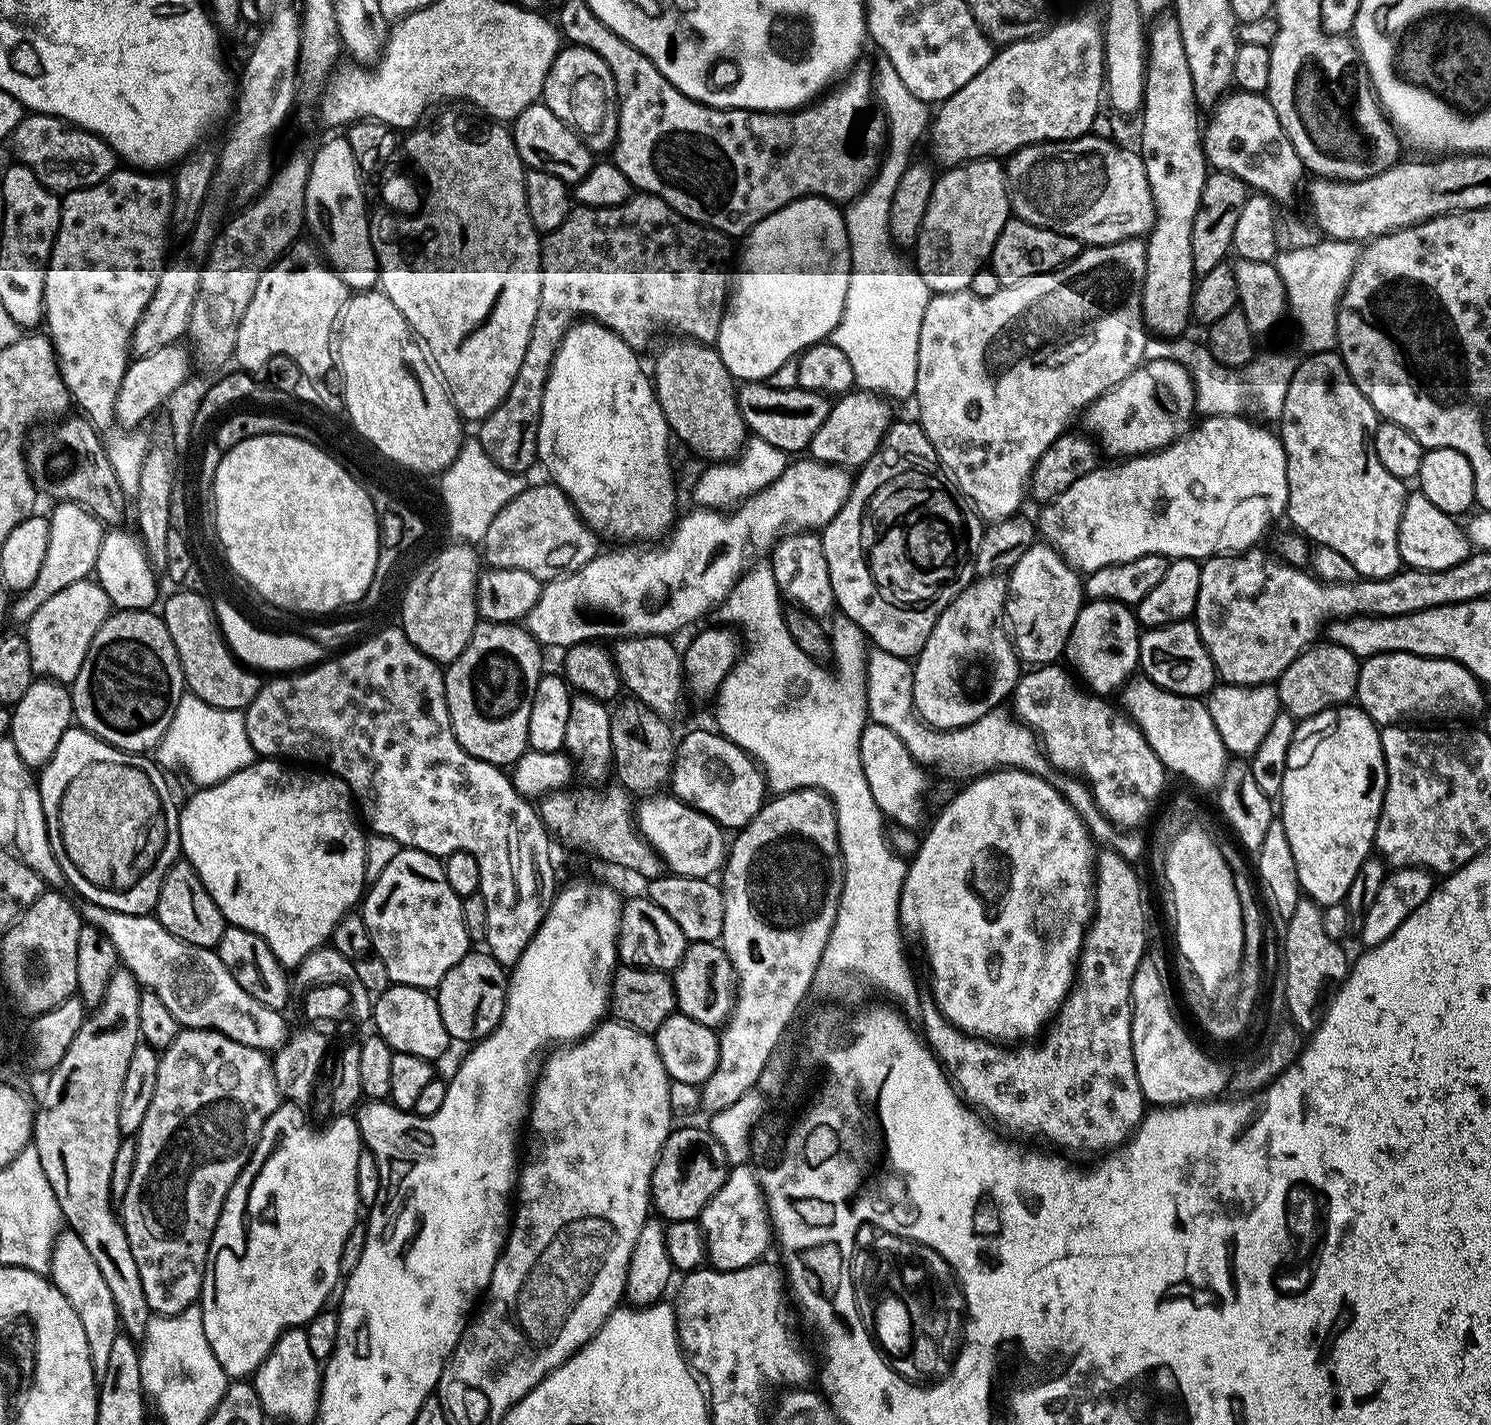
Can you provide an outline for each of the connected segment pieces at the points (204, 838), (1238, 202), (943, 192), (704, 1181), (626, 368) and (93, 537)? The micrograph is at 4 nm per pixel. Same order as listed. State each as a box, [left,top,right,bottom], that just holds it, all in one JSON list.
[[180,758,366,970],[1192,171,1250,277],[914,159,1011,293],[651,1127,729,1221],[536,319,677,542],[10,503,106,622]]

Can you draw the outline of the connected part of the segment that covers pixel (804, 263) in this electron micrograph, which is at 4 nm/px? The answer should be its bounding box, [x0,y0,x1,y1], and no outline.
[714,196,852,382]

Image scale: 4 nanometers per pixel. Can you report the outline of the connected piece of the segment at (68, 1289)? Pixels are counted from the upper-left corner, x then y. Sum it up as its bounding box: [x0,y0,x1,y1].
[48,1230,122,1378]

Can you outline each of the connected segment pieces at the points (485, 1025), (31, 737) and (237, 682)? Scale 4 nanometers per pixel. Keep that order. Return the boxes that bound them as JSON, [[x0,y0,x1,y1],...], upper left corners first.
[[434,950,509,1042],[7,678,73,770],[162,590,262,712]]

